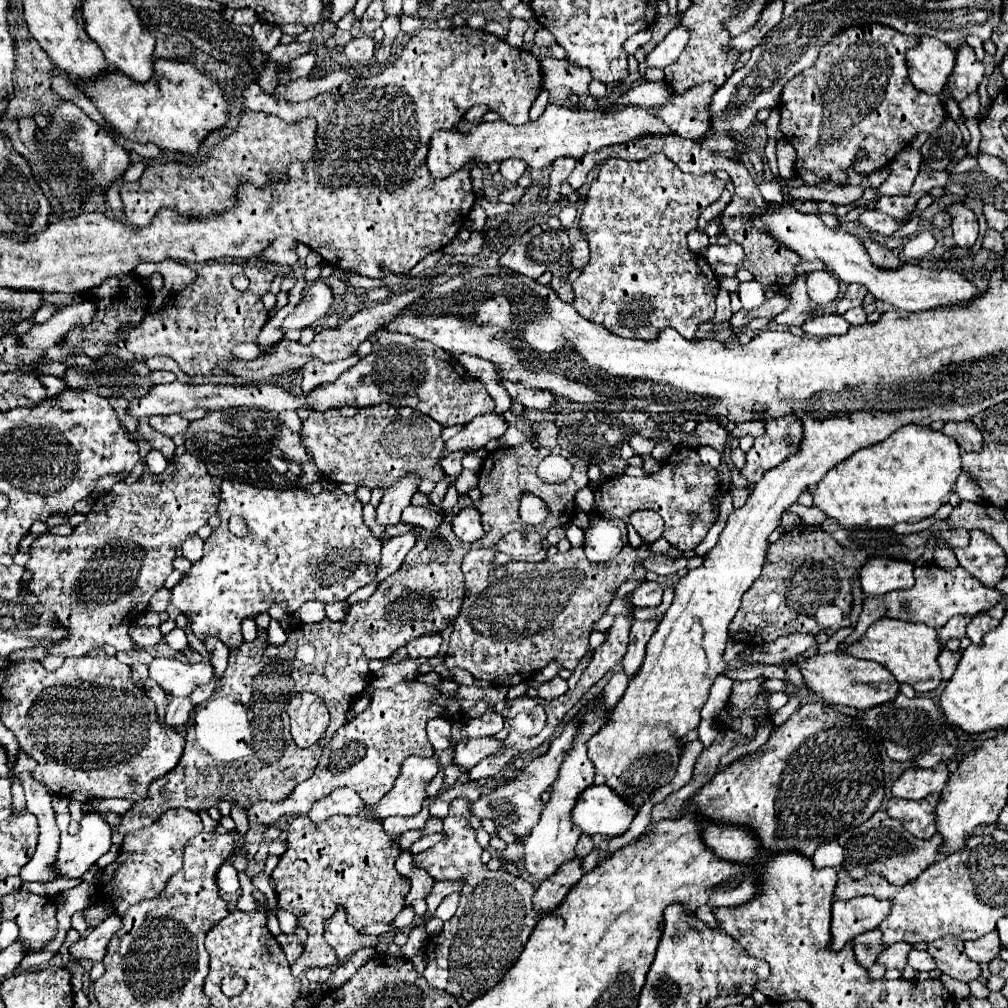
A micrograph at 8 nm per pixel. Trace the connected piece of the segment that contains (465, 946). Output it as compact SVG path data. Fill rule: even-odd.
M467 798L453 800L449 816L443 820L445 840L421 854L413 854L413 866L427 866L425 870L433 880L463 882L457 914L445 922L441 936L431 938L425 948L427 968L423 976L431 986L447 990L455 998L461 996L467 1002L489 992L507 974L541 918L531 904L535 888L529 882L509 873L506 875L502 870L487 870L481 862L481 846L477 844L475 830L469 824L471 816L471 802Z

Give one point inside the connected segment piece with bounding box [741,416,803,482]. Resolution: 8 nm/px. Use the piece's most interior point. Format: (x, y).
(782, 437)

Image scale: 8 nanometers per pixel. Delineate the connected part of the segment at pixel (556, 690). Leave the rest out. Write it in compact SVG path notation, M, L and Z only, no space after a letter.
M555 676L551 682L539 686L539 698L543 698L543 700L559 698L559 696L563 696L567 690L569 690L569 688L567 688L567 682L561 680L559 676Z

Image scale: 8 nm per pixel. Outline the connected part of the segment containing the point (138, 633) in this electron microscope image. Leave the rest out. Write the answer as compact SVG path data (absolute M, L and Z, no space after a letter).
M143 626L143 628L129 628L129 636L131 636L131 640L133 640L135 644L139 644L141 648L155 646L155 644L159 644L161 638L163 638L163 634L159 632L157 626L155 626L155 628L147 628L147 626Z

